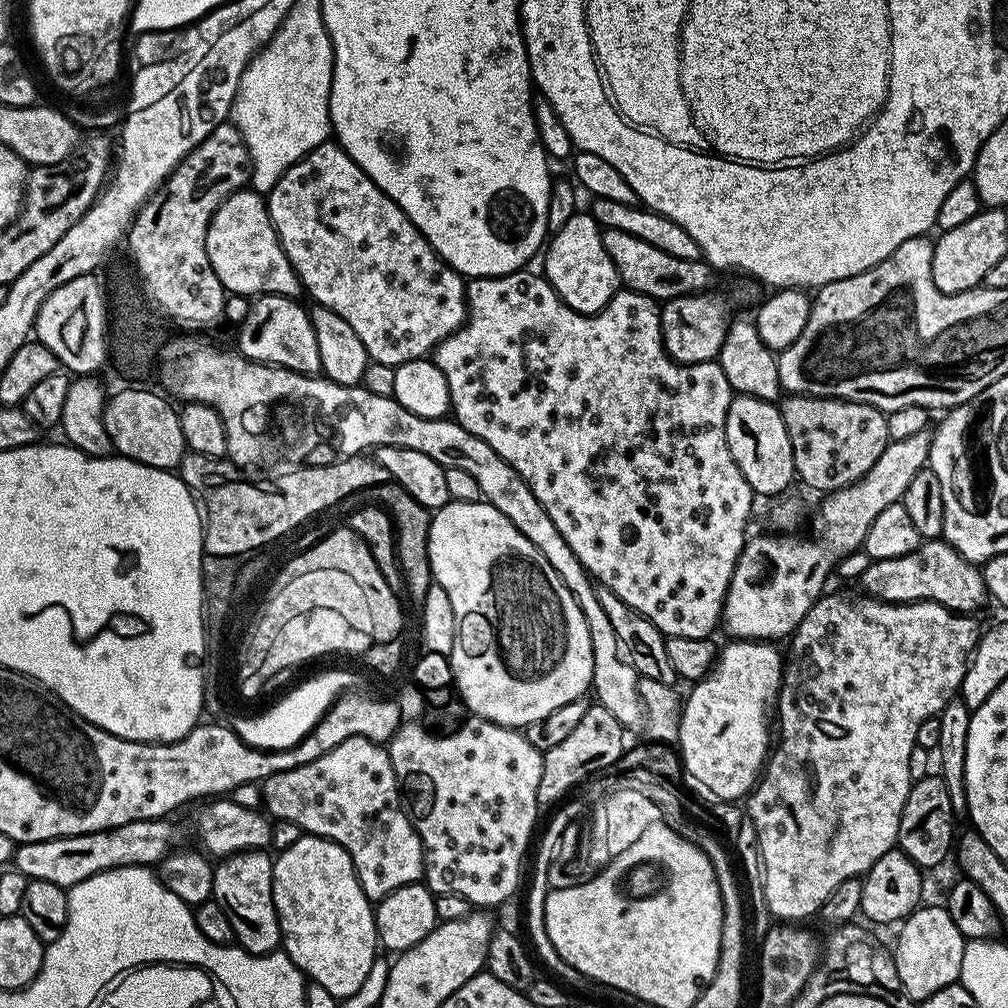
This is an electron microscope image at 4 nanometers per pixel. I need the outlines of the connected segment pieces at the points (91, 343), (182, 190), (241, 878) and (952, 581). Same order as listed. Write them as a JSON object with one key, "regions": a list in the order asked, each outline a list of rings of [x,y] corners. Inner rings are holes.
{"regions":[[[[95,275],[79,276],[54,290],[42,302],[36,315],[34,336],[39,343],[44,344],[59,358],[61,365],[69,373],[76,376],[91,376],[99,373],[99,368],[106,364],[110,353],[108,351],[108,325],[110,323],[110,300],[106,295],[103,283],[96,281]]],[[[235,123],[220,124],[140,207],[128,229],[130,264],[138,280],[140,276],[143,295],[156,303],[157,313],[165,312],[184,330],[204,330],[200,328],[210,327],[224,315],[226,293],[210,266],[206,234],[222,202],[249,183],[251,167],[248,147]]],[[[261,849],[236,852],[221,859],[215,865],[212,876],[213,899],[228,915],[237,945],[259,956],[275,951],[282,942],[273,902],[273,859],[268,854]]],[[[943,538],[924,540],[914,550],[910,550],[910,554],[902,554],[902,558],[882,558],[869,562],[864,573],[858,578],[858,584],[864,587],[861,588],[863,595],[885,600],[887,604],[913,604],[919,600],[933,600],[935,604],[941,604],[950,611],[961,614],[976,614],[976,611],[990,600],[983,571],[966,558],[962,558],[962,554],[958,554],[958,550],[954,550],[954,546],[950,546]]]]}

